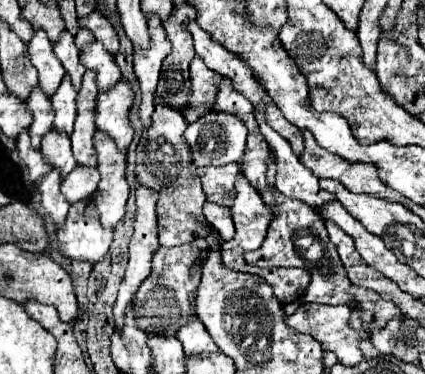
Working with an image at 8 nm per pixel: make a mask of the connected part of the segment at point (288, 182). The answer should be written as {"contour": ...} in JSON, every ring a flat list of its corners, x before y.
{"contour":[[256,113,256,119,258,119,264,139,276,153,276,167,278,167,276,189,284,197,298,199,298,201,306,203,308,207,312,207,314,211,318,211,326,203,332,203,334,195,320,187,318,177,300,163,300,159,294,155,290,143,280,133,270,129,270,125,266,125,266,119,262,117,262,113]]}

